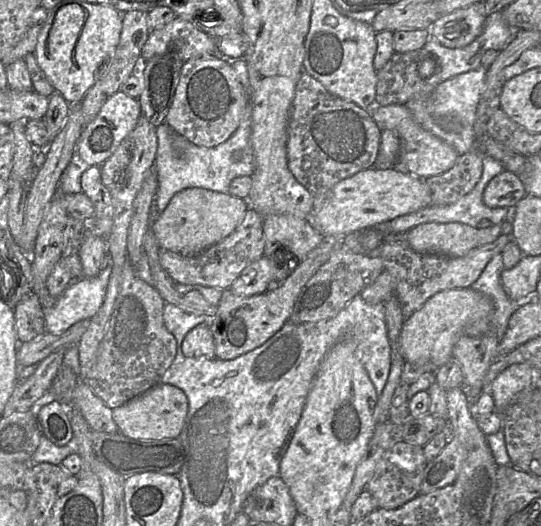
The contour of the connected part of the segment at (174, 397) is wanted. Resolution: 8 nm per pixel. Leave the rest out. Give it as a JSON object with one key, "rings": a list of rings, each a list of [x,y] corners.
{"rings":[[[158,383],[144,393],[113,409],[113,419],[119,431],[127,437],[140,440],[177,438],[185,424],[188,398],[183,390]]]}

